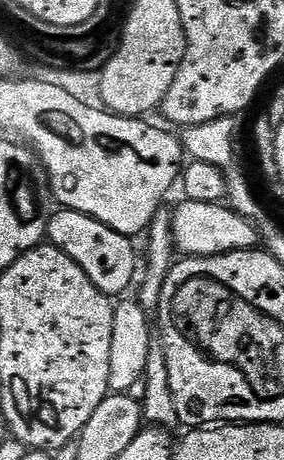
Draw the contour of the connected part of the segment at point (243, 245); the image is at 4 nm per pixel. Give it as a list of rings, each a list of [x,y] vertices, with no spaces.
[[[184,198],[182,202],[171,211],[171,239],[180,256],[208,259],[230,251],[249,251],[260,242],[260,232],[255,232],[256,224],[231,210],[230,206],[189,198]]]

